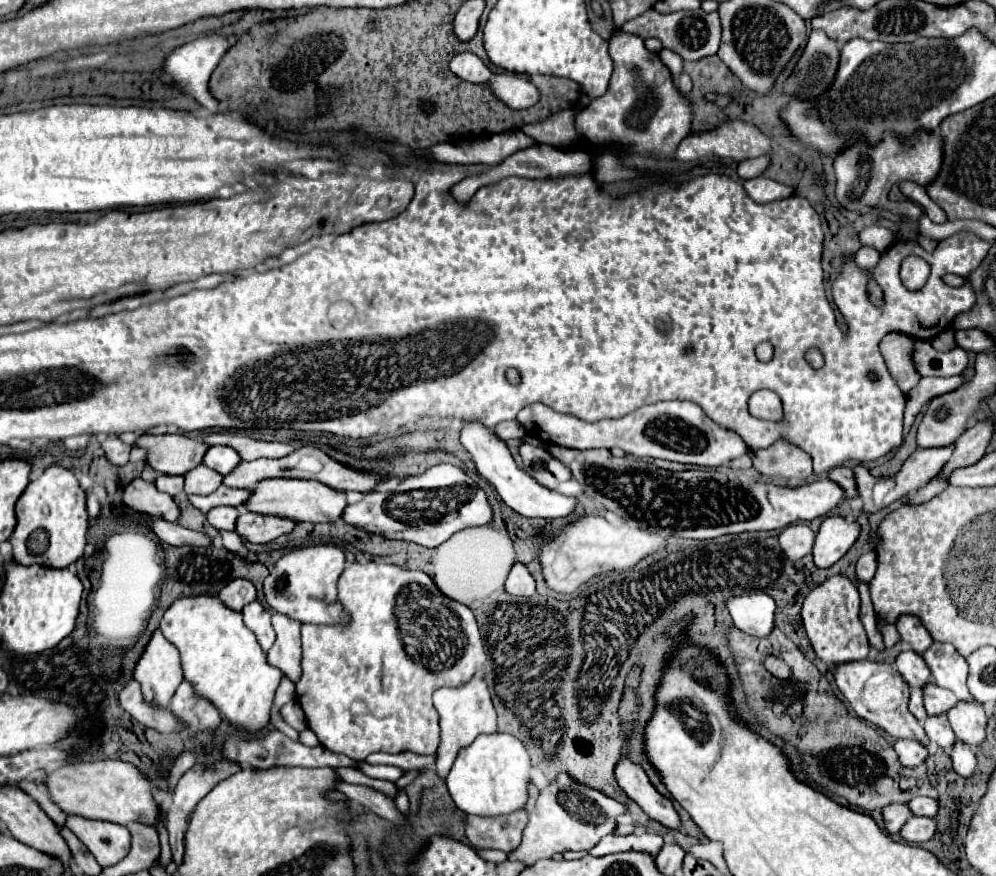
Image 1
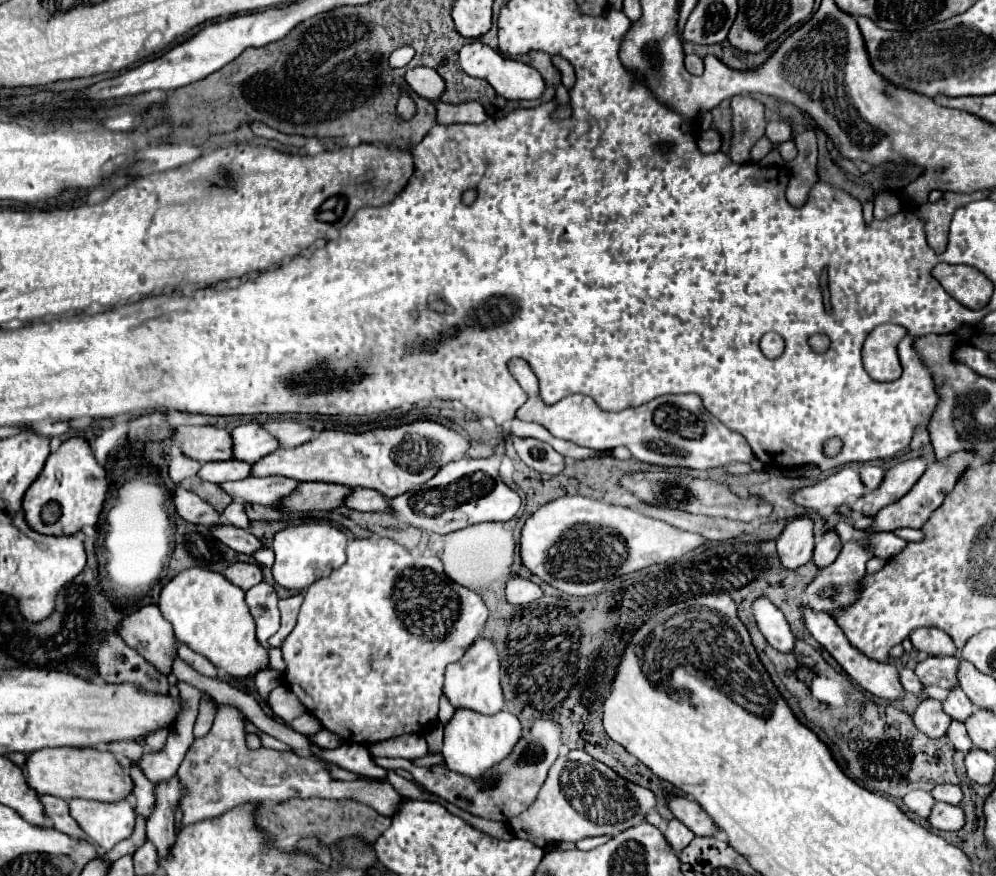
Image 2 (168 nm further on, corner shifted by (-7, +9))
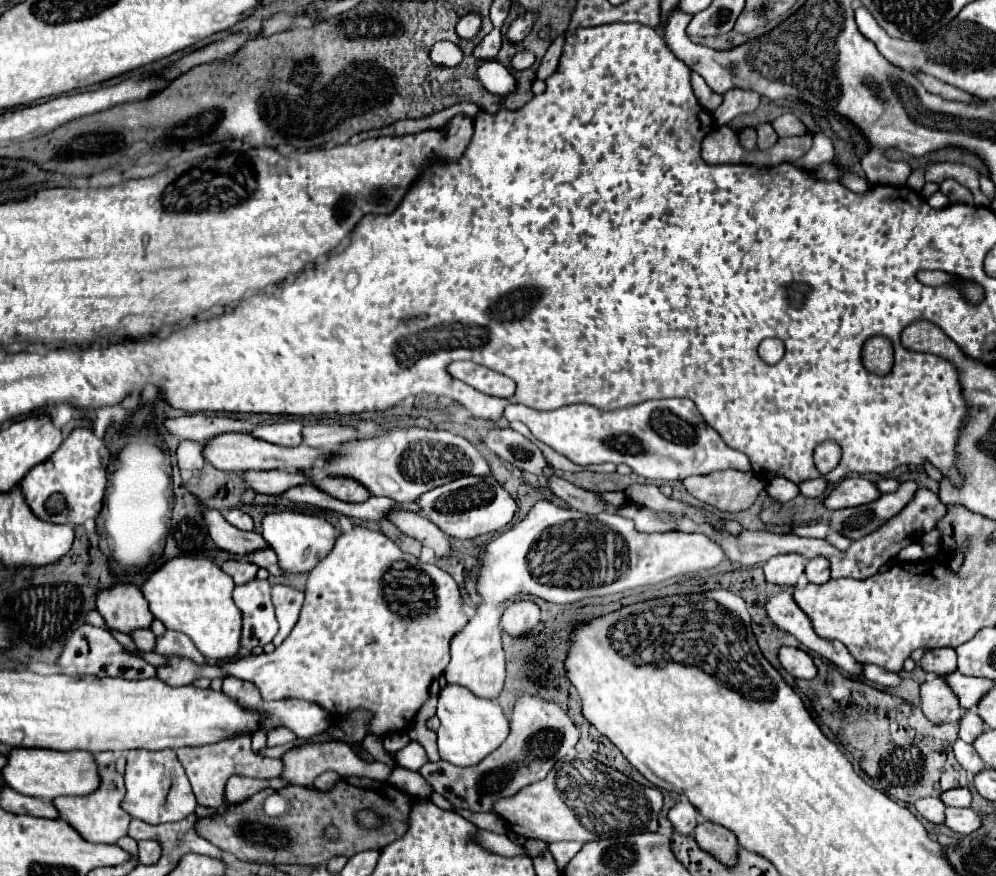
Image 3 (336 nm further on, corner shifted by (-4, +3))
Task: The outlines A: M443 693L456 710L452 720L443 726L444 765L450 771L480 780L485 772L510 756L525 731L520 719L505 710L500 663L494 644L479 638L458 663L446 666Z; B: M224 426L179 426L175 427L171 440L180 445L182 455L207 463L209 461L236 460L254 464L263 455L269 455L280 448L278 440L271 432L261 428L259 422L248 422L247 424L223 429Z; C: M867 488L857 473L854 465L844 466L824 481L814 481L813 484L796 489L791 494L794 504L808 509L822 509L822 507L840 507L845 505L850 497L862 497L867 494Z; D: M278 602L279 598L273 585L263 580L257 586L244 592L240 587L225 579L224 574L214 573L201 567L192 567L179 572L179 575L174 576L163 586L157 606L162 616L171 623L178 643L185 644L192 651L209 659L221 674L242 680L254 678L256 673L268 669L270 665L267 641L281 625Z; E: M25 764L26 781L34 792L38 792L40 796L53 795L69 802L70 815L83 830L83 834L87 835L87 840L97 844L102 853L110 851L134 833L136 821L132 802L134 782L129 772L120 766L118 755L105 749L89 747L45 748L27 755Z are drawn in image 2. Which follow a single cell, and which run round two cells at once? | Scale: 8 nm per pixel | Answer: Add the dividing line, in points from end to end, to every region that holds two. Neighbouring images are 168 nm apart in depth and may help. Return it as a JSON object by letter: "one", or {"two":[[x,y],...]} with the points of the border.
{"A":{"two":[[456,710],[471,709],[486,715],[504,710]]},"B":{"two":[[230,429],[229,435],[232,439],[233,459]]},"C":"one","D":{"two":[[245,592],[245,604],[256,628],[255,637],[266,646]]},"E":{"two":[[131,799],[101,802],[86,798],[73,798],[69,802]]}}

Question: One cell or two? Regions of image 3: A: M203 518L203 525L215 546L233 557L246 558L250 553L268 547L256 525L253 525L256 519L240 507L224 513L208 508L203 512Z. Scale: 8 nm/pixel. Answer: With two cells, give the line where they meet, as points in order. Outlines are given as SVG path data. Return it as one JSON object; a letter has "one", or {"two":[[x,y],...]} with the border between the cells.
{"A":{"two":[[223,513],[223,516],[233,525],[247,531],[255,529]]}}

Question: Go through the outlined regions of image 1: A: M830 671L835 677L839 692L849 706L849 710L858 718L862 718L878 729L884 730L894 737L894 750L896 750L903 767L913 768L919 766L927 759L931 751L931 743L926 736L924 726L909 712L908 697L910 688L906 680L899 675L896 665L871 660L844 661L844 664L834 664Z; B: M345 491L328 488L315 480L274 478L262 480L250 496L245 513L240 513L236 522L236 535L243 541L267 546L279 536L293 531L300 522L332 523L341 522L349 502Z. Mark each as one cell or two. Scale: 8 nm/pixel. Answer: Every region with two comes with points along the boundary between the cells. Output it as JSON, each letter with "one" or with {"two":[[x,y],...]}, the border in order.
{"A":{"two":[[897,739],[903,736],[912,736],[930,748]]},"B":{"two":[[246,511],[252,510],[288,516],[297,523]]}}

